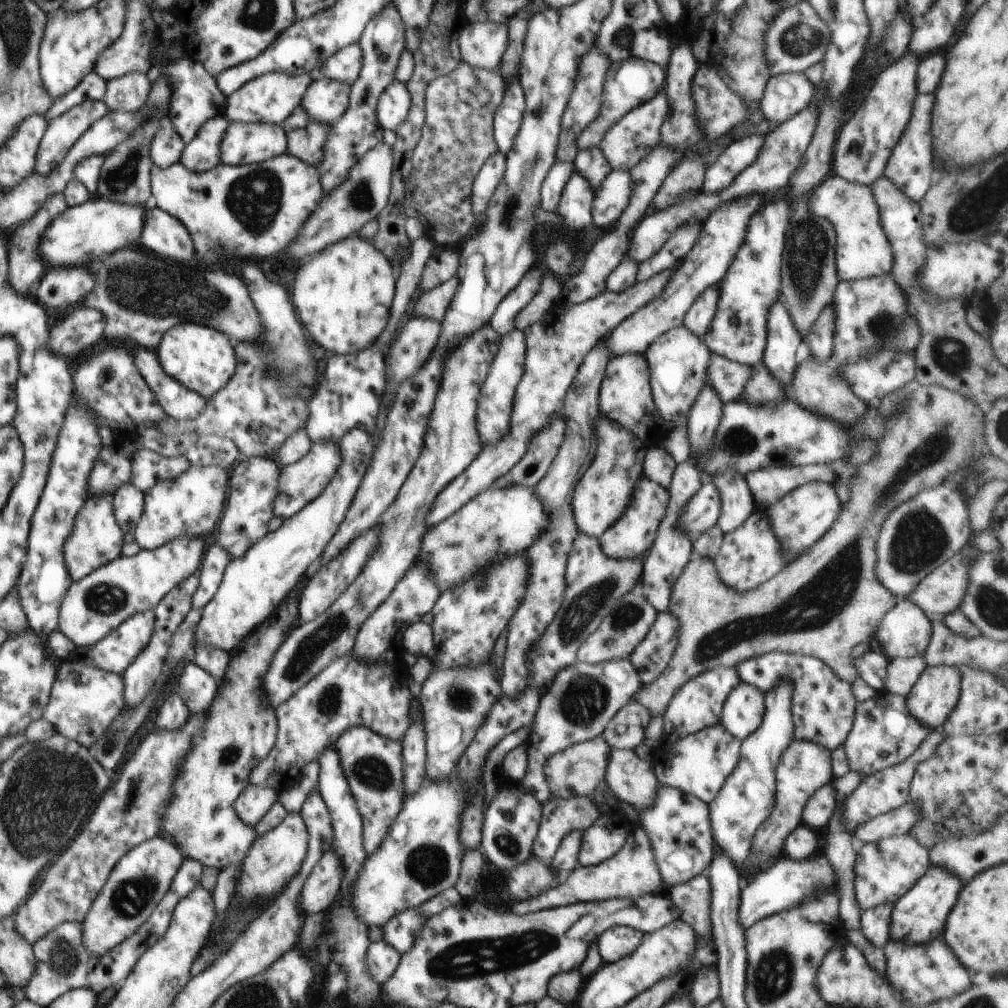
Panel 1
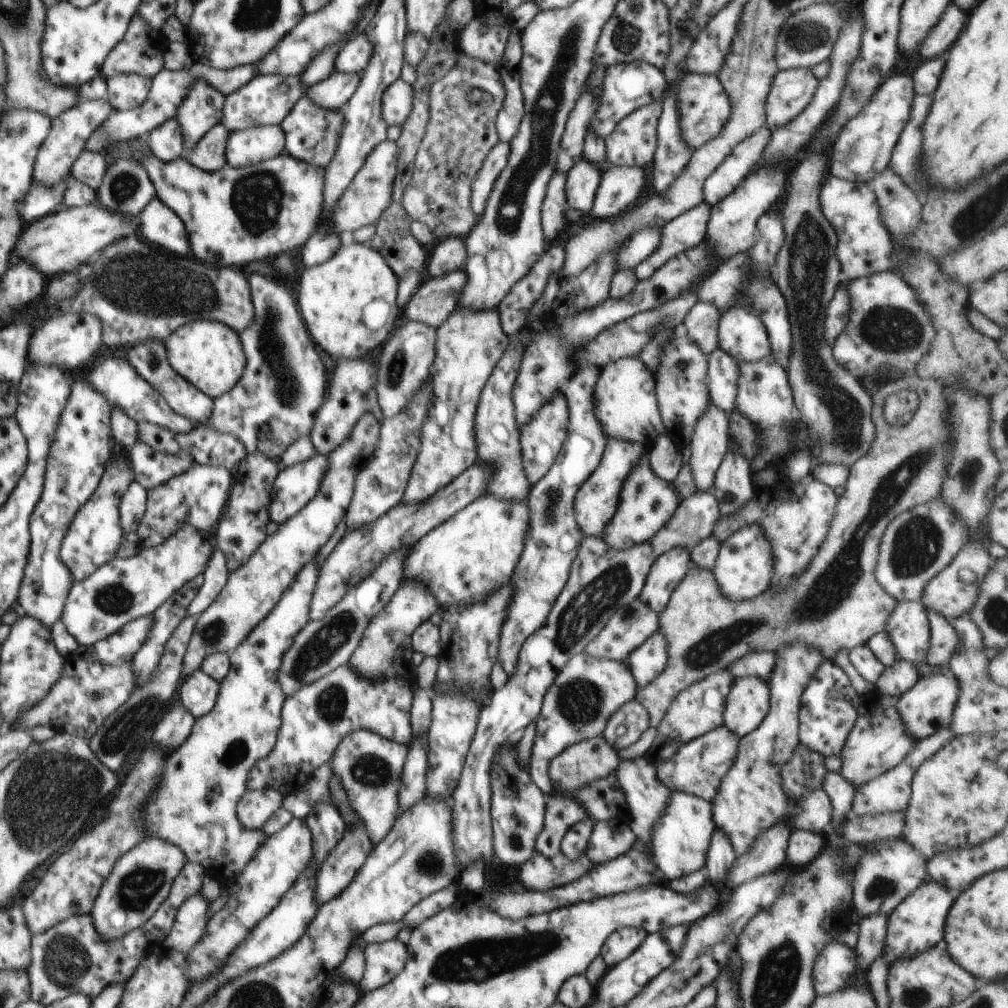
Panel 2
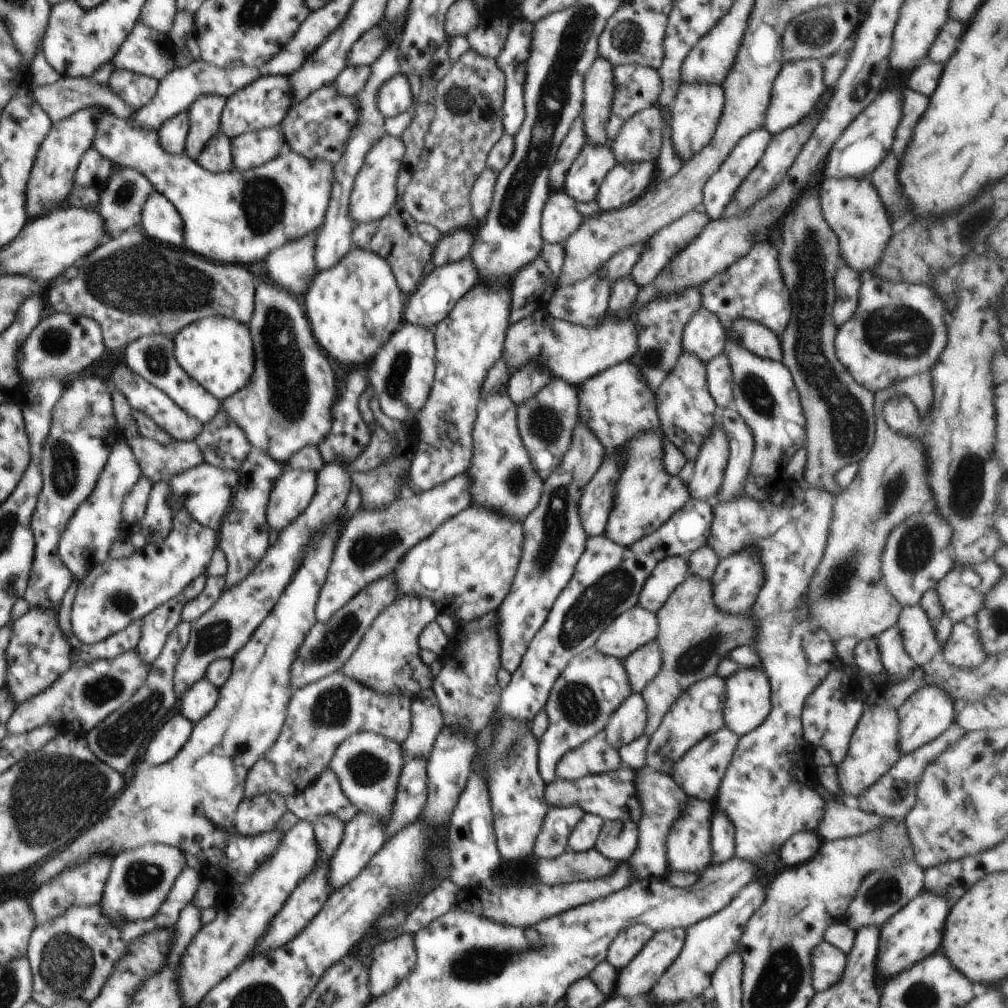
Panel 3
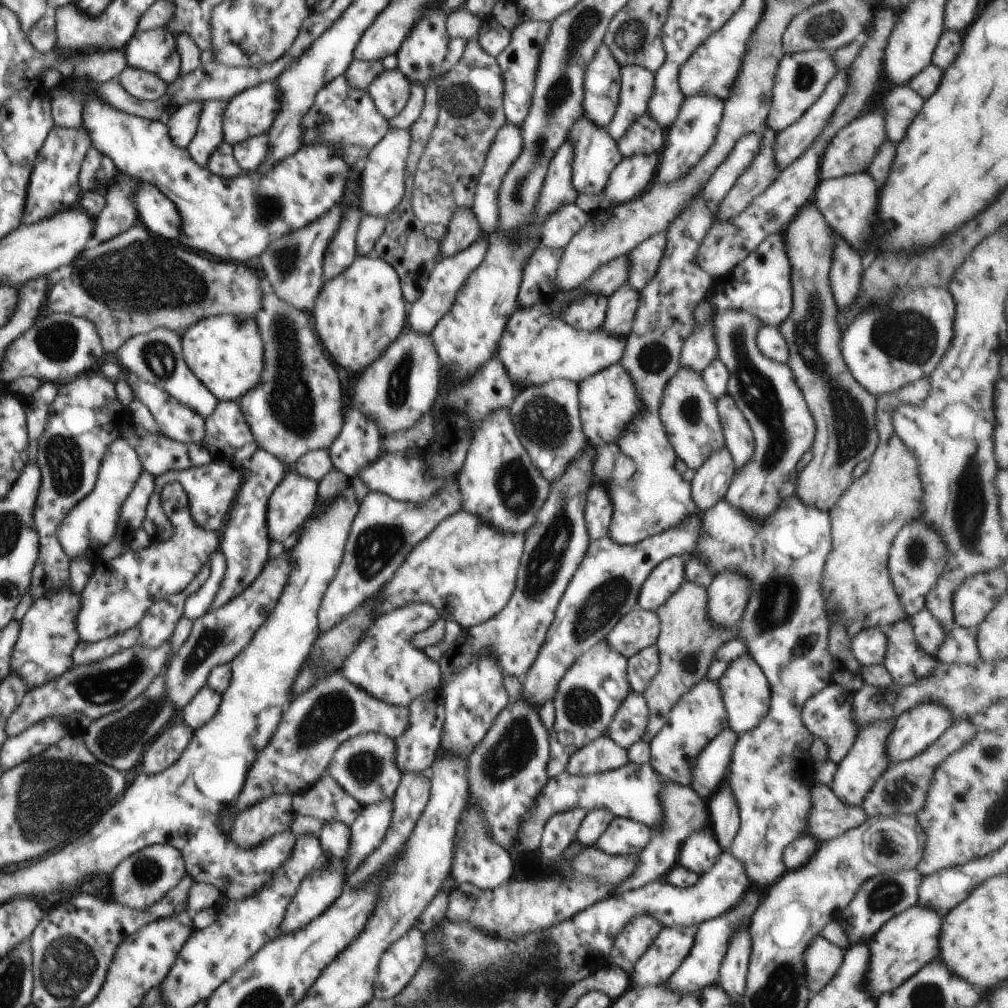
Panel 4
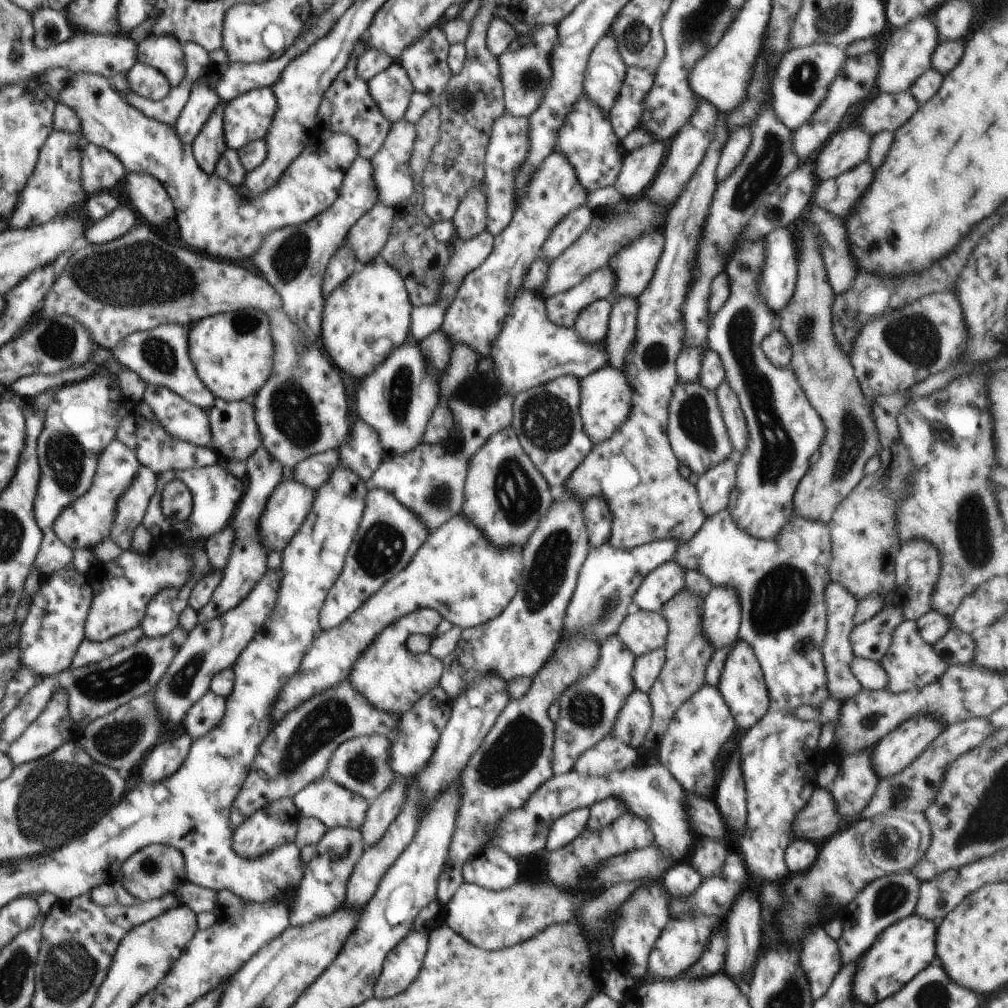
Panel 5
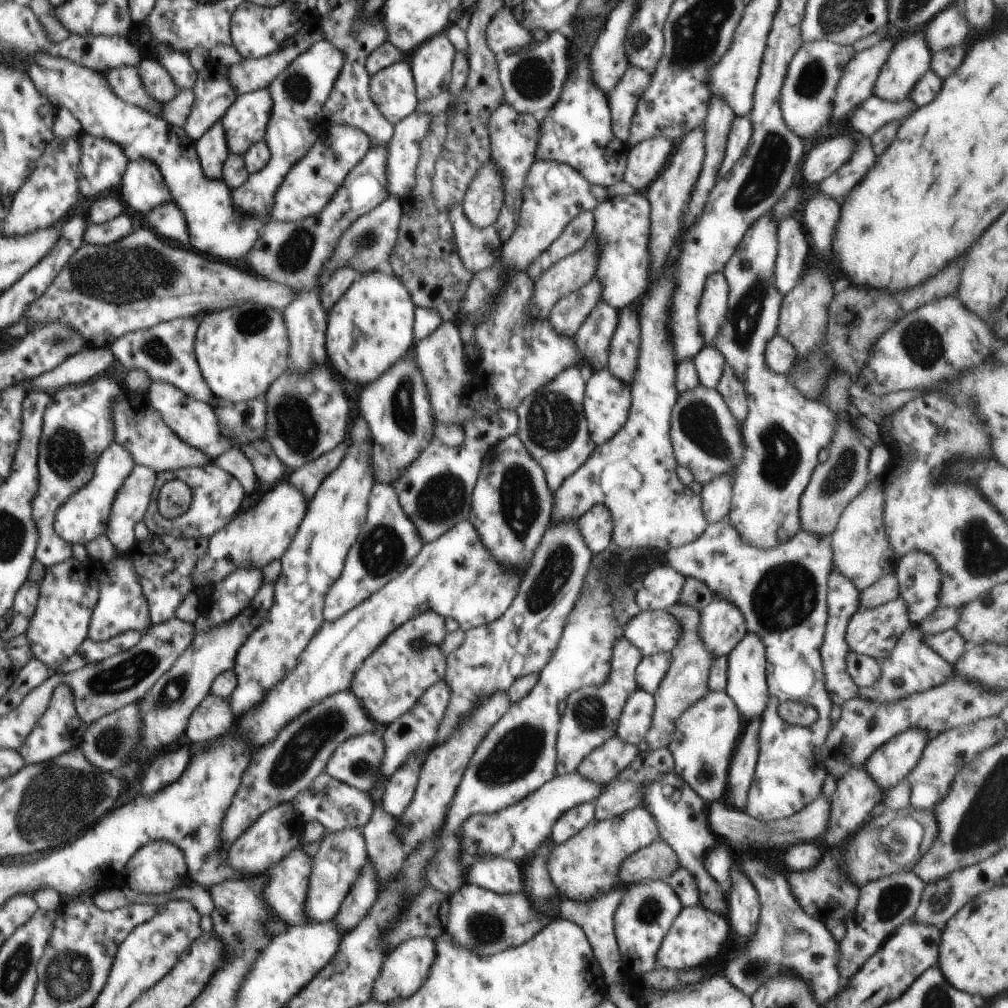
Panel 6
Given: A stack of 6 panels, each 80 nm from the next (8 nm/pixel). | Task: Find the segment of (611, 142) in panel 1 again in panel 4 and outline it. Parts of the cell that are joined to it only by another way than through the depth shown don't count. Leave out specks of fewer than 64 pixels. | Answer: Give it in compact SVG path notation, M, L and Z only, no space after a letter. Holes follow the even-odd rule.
M642 115L633 122L622 138L618 140L623 158L637 154L662 152L665 146L666 131L650 115Z

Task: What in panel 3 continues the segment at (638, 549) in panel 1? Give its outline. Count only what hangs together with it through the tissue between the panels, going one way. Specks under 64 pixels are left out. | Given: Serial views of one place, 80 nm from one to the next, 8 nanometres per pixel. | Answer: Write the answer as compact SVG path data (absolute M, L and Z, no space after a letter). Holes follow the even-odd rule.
M660 428L638 433L619 448L626 452L620 482L615 486L613 507L606 525L605 534L617 545L631 547L642 537L656 532L676 511L691 498L689 487L678 475L664 472L664 434Z

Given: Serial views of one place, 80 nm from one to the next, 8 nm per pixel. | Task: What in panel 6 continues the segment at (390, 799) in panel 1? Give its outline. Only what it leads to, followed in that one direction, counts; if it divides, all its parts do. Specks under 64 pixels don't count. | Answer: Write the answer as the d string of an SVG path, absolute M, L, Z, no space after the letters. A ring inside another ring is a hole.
M364 733L340 743L328 759L325 772L354 788L371 790L379 783L384 743L380 734Z

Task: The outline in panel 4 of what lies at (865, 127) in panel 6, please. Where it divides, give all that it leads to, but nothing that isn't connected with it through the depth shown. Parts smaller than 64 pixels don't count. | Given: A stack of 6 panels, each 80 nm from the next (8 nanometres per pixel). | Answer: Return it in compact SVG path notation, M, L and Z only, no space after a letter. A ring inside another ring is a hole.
M907 85L892 88L879 102L886 116L887 138L890 138L894 144L898 144L902 132L906 132L907 126L914 120L922 104L924 104L922 97Z

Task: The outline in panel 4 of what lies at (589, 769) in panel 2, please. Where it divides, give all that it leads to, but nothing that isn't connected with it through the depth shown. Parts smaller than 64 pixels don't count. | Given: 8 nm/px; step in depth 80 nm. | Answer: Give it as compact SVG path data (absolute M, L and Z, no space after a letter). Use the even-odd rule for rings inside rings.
M604 734L572 754L566 771L573 775L586 776L619 769L628 763L627 750Z

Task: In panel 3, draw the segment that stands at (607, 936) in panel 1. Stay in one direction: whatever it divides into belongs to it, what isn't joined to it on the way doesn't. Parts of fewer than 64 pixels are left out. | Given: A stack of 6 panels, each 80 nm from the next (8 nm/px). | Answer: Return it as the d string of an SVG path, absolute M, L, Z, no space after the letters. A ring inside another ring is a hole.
M645 924L628 925L628 928L617 934L608 950L608 962L617 970L628 966L629 962L644 948L654 936L654 931Z

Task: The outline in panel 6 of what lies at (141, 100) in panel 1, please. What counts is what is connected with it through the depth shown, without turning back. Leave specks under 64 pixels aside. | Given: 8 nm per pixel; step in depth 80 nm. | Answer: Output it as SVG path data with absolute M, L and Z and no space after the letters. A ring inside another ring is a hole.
M156 59L140 61L138 72L148 94L158 102L164 104L178 96L179 88L174 79L167 68Z

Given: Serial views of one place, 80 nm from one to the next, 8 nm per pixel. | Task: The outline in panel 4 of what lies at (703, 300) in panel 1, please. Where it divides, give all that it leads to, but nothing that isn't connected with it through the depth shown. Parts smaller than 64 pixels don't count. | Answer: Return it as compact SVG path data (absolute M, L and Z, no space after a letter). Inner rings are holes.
M713 320L707 325L694 324L691 335L684 341L679 362L682 369L701 373L717 357Z

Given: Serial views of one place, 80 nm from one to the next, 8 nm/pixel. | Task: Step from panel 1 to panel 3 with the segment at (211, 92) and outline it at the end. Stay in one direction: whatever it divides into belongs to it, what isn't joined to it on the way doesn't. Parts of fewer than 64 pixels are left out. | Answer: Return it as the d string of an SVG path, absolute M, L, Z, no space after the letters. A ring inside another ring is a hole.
M216 95L198 97L190 106L190 130L185 142L185 153L197 160L213 135L220 131L221 114L227 99Z

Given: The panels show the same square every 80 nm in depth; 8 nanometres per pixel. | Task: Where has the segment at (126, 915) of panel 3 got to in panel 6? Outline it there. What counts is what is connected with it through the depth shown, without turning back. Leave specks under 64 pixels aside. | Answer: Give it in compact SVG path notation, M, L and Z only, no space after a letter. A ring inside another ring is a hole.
M160 839L139 848L126 863L126 872L134 892L162 894L182 886L187 866L180 848Z

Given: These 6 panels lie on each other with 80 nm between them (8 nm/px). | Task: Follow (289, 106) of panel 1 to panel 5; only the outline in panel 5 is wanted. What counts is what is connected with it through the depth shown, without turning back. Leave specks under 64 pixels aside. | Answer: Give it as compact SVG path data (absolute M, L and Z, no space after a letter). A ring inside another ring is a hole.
M260 87L225 103L223 127L228 149L240 150L249 142L264 139L276 114L277 98L271 87Z

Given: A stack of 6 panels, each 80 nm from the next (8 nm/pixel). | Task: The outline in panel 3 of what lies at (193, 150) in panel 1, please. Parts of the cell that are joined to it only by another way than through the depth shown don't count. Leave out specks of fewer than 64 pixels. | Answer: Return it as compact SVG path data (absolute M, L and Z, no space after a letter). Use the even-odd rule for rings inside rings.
M221 131L216 132L196 162L211 173L230 172L234 168L231 139Z

